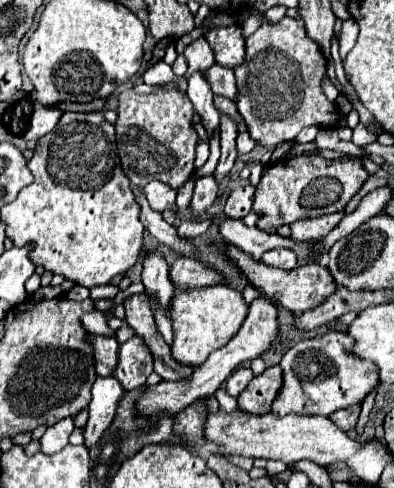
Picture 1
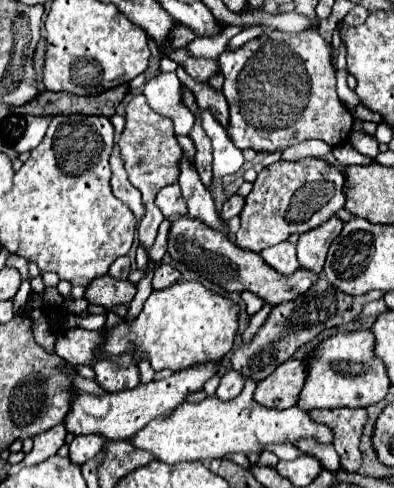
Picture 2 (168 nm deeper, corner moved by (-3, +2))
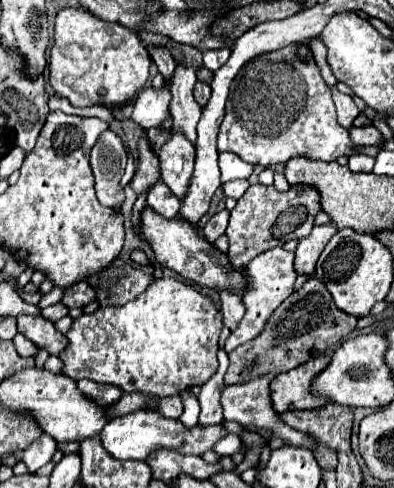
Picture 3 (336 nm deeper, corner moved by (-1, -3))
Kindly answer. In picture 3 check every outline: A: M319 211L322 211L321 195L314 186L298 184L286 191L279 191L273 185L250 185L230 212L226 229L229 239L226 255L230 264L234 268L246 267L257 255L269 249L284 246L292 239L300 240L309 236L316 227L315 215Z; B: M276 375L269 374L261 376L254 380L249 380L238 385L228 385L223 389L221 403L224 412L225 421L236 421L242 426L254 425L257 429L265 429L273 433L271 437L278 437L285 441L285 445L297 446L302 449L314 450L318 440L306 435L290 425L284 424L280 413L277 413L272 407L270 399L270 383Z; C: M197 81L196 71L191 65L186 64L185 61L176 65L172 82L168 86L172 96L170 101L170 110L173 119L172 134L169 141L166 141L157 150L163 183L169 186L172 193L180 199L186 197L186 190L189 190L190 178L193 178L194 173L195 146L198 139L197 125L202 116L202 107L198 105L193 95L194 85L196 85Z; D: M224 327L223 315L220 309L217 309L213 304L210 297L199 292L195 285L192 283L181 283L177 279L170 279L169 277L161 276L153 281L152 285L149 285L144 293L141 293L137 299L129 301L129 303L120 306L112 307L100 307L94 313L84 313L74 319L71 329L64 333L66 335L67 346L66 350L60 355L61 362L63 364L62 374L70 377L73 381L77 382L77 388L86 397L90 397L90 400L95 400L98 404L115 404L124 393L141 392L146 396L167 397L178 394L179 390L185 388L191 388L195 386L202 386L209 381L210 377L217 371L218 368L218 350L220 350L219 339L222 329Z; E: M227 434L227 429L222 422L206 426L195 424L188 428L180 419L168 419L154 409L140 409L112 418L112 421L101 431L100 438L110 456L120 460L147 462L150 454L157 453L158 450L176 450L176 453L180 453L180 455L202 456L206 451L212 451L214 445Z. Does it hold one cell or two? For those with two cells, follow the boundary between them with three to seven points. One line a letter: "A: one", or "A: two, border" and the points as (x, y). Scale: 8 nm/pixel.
A: one
B: one
C: two, border (172, 130), (178, 130), (194, 146)
D: two, border (76, 381), (79, 379), (90, 379), (96, 382), (113, 384), (124, 392)
E: one

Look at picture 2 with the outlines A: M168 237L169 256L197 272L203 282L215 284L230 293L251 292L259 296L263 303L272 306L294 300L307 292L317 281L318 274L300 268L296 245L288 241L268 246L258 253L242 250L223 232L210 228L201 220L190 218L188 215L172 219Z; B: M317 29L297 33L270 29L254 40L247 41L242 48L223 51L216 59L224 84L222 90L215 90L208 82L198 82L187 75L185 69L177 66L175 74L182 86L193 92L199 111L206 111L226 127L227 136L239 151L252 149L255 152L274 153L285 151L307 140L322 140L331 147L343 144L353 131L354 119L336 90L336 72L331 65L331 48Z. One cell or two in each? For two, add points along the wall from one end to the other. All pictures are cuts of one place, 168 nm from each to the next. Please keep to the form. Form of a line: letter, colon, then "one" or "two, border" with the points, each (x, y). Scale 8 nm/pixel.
A: two, border (258, 253), (273, 268), (285, 275), (292, 273), (299, 267)
B: two, border (222, 90), (228, 108), (226, 127)

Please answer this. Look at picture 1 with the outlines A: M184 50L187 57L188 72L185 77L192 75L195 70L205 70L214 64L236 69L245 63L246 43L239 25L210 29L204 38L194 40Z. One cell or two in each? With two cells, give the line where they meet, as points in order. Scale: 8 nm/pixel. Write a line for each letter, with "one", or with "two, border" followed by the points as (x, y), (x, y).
A: two, border (205, 36), (210, 50), (215, 63)

